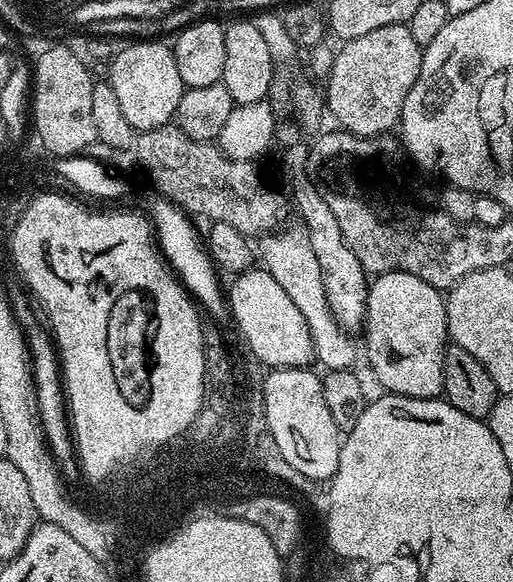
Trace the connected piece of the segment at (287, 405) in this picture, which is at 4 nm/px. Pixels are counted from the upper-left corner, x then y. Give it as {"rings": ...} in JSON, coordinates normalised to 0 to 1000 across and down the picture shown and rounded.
{"rings":[[[575,629],[573,632],[524,634],[513,644],[517,715],[530,720],[534,751],[546,759],[546,775],[561,780],[563,792],[577,794],[577,802],[593,808],[595,818],[626,820],[641,811],[653,814],[663,789],[667,742],[651,720],[643,716],[643,701],[635,701],[635,686],[628,682],[626,644],[608,632]]]}

